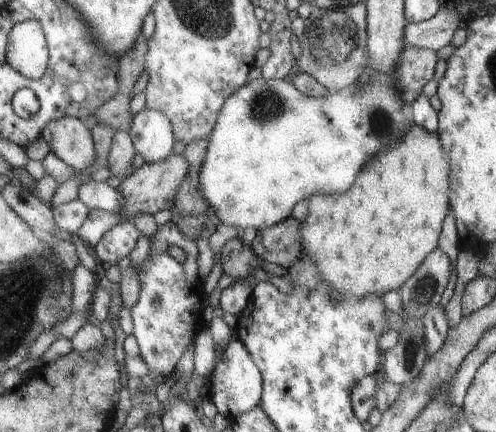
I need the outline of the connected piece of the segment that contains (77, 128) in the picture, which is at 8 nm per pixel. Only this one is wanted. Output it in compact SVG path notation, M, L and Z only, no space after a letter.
M66 115L51 124L52 150L69 167L81 171L97 158L96 141L84 120Z

